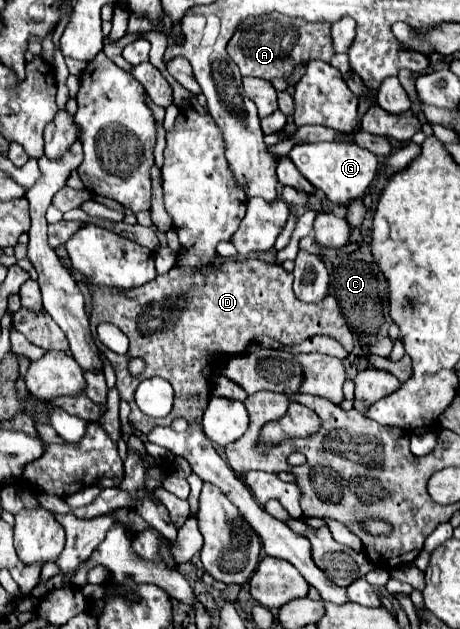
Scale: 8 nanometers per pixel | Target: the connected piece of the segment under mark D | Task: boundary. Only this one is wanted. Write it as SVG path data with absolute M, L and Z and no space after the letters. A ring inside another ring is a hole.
M247 258L225 260L205 268L171 268L167 274L161 274L155 280L131 290L91 288L91 332L95 344L103 354L107 354L115 368L121 398L125 398L131 406L129 422L135 422L135 428L143 434L149 434L149 430L155 426L171 426L175 418L185 418L189 424L199 424L213 390L213 380L205 376L203 370L219 368L229 356L243 354L257 342L259 336L273 338L283 346L295 346L311 336L323 334L335 338L347 352L351 352L353 334L339 310L337 300L327 296L319 306L307 306L295 298L291 282L293 276L283 266ZM101 322L111 322L127 334L127 356L111 352L97 338L95 328ZM131 356L139 356L147 362L147 370L141 376L131 376L127 372L127 360ZM153 376L165 378L175 390L173 412L163 420L153 420L137 410L135 404L135 388L145 378Z

